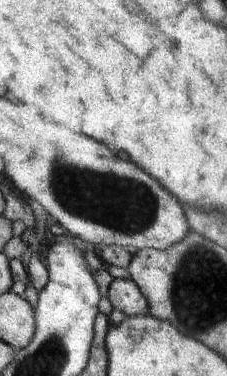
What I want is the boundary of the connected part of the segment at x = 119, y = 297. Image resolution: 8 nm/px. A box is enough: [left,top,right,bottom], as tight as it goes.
[109,279,148,317]

